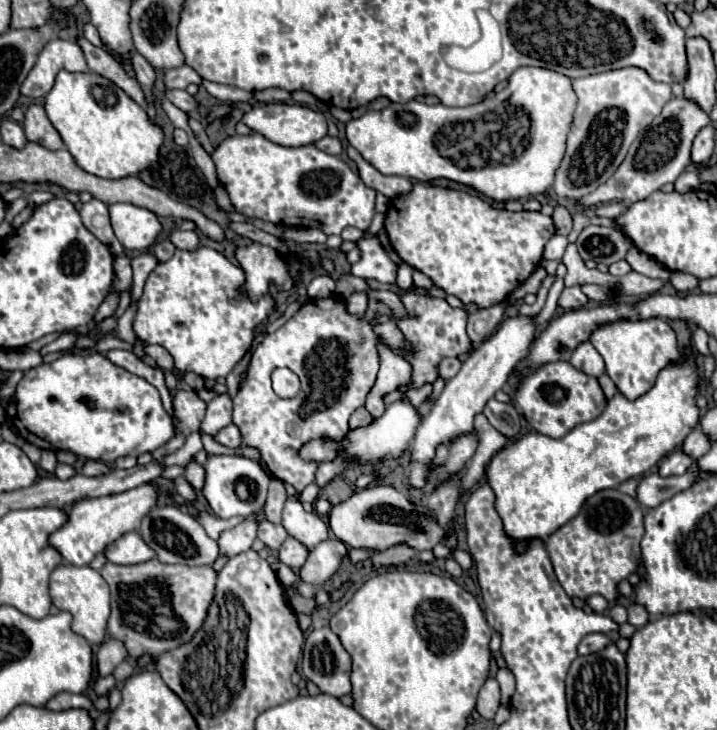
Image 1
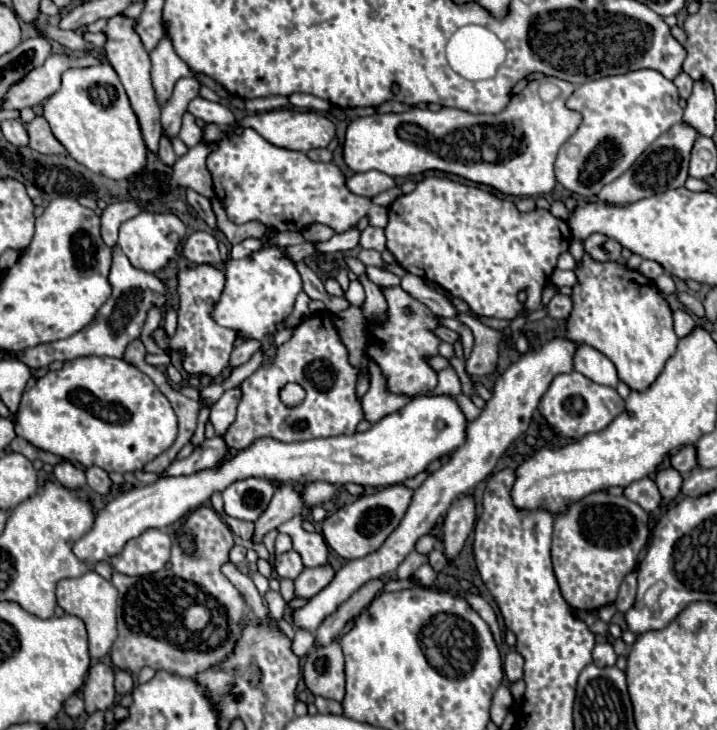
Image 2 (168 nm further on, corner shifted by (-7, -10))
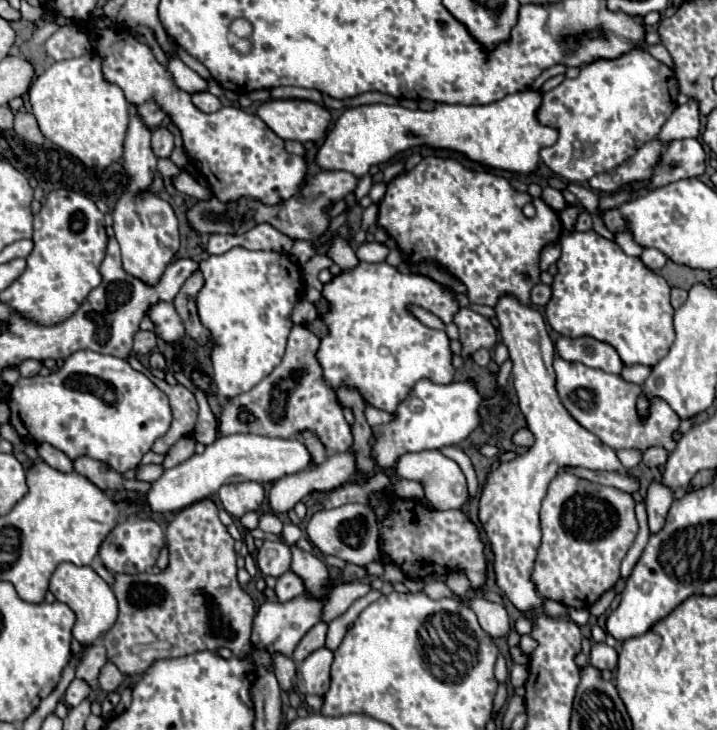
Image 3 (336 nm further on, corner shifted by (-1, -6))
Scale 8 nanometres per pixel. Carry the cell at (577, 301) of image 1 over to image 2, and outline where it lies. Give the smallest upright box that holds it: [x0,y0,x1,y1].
[546,293,572,319]

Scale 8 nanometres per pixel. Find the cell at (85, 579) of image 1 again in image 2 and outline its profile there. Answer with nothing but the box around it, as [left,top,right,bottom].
[56,571,116,659]

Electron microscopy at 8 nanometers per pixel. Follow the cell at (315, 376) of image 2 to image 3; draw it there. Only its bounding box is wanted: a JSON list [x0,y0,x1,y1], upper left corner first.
[220,325,352,453]

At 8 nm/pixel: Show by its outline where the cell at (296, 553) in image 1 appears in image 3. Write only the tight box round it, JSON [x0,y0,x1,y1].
[256,541,290,577]

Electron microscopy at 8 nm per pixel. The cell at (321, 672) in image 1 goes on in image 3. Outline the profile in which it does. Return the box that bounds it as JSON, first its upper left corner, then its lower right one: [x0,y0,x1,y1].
[296,647,332,695]

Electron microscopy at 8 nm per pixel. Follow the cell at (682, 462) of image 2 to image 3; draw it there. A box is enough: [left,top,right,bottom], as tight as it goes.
[642,447,670,467]

